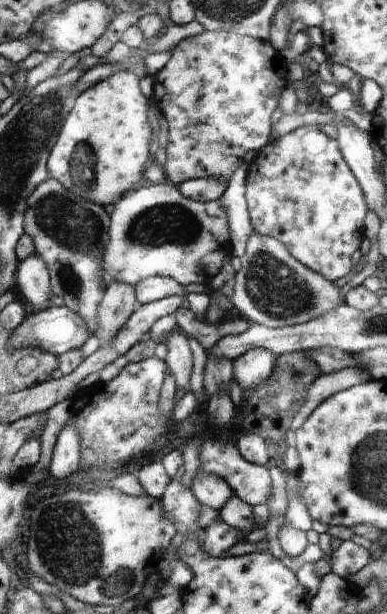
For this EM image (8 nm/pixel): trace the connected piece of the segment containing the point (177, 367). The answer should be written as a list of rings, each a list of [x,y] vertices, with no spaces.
[[[175,331],[169,339],[163,339],[163,342],[166,345],[166,356],[163,360],[176,379],[177,389],[185,389],[189,392],[192,388],[190,379],[193,373],[194,359],[186,335]]]

